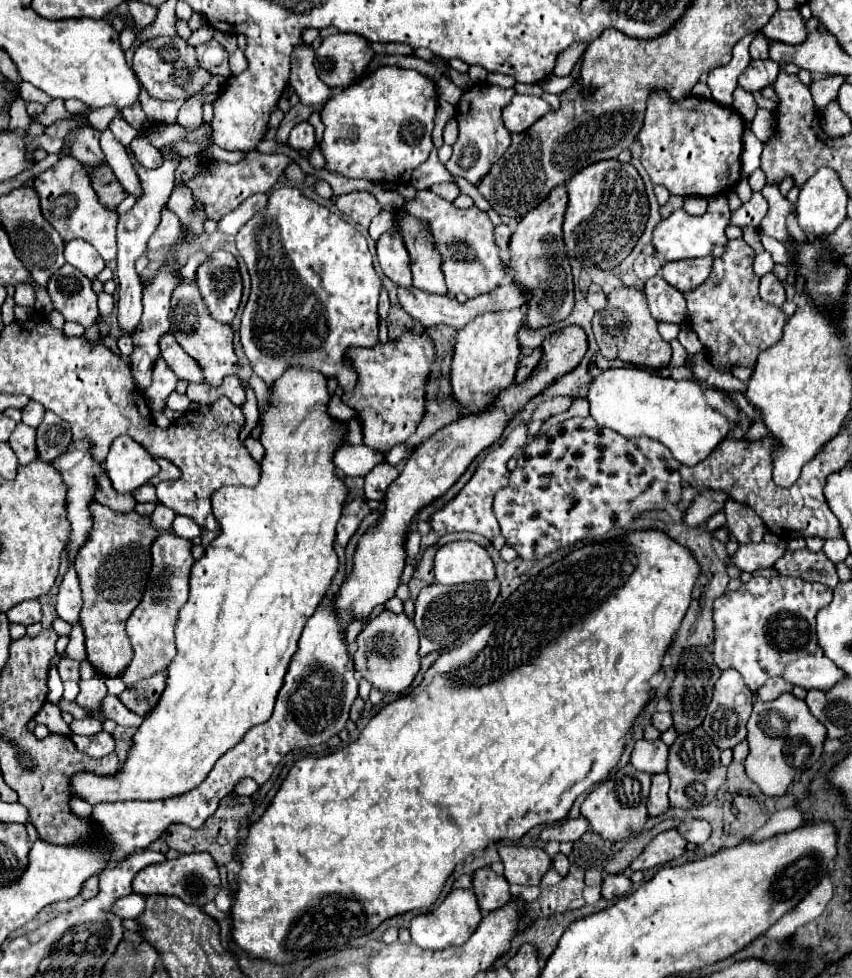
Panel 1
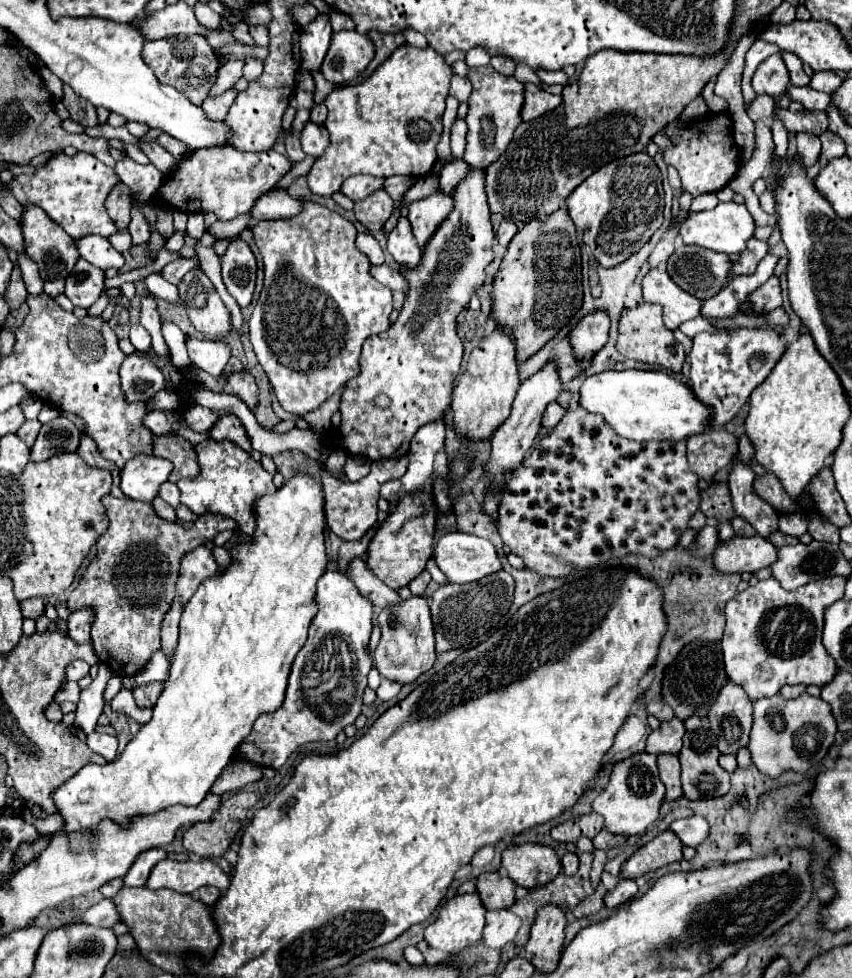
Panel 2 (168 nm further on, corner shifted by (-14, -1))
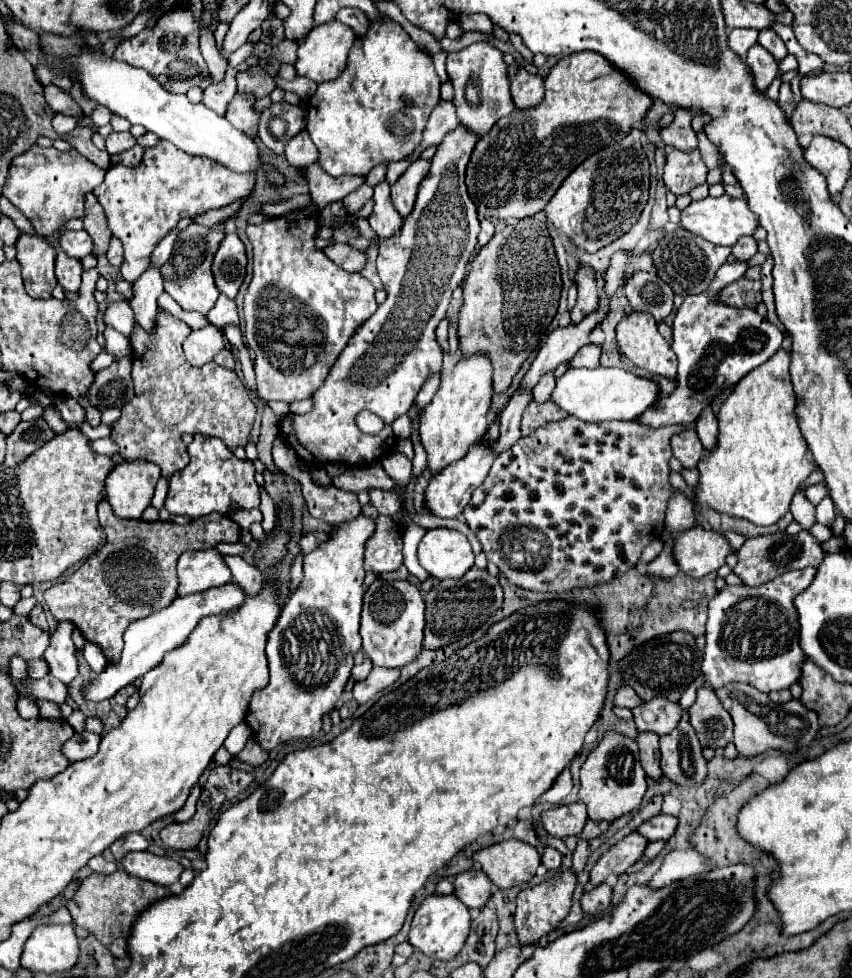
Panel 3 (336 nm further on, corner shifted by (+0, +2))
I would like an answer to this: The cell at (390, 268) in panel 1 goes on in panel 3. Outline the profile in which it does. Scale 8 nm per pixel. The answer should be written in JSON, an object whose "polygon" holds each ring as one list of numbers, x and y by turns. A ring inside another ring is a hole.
{"polygon":[[380,181,376,187,374,187,374,209,372,209,372,215,368,217,370,221,370,227,382,237,382,239,388,239,392,237,394,233,400,231,400,225,402,225,402,217,400,213,394,209,392,201,390,201,390,185,388,181]]}

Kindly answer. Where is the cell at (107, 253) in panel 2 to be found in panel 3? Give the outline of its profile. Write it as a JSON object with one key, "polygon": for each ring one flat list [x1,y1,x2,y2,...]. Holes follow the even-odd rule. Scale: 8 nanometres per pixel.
{"polygon":[[82,229,82,231,66,231,62,237,60,237,60,247,70,255,70,257,76,257,76,259,82,259,86,255,92,253,92,239,88,237,88,233]]}

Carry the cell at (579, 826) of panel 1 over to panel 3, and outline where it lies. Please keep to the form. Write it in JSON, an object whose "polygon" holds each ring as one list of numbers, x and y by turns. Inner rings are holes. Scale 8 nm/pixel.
{"polygon":[[582,801,554,807,542,813,542,825,544,829,554,835,554,837,568,837,568,835,580,835,584,829,588,815,586,815,586,805]]}

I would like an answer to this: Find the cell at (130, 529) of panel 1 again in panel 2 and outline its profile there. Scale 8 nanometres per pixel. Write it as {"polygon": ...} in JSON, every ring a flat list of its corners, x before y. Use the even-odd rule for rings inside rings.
{"polygon":[[110,494,102,498,108,516,108,530,96,542,96,558,88,564,82,574,80,584,70,592,68,604,70,608,92,608,94,622,92,622,92,644,102,664,112,668,114,674,126,678,140,672,140,668,150,660,150,656,160,648,160,622,170,602,174,598,174,588,178,580,180,560,186,552,202,546,206,540,212,540,222,530,234,530,234,520,226,516,200,516,192,528,184,528,182,522,168,522,162,520,150,502,136,502,136,500,118,500]]}

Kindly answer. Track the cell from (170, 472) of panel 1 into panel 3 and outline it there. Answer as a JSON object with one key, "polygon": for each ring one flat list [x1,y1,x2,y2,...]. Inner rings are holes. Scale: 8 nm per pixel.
{"polygon":[[158,307,156,323,152,331,144,331,138,323,134,325,130,333,130,345,132,345,132,379,134,379,134,397,122,407,120,419,112,423,112,441,118,445,118,453,124,461,136,461,144,459,160,467,162,477,170,479,176,471,184,469,188,465,188,453,186,445,182,443,182,435,201,433,208,436,220,437,228,449,246,447,248,435,256,417,256,405,248,395,248,389,244,387,242,379,216,363,206,363,202,367,194,367,188,363,182,351,182,341,192,333,192,329]]}

